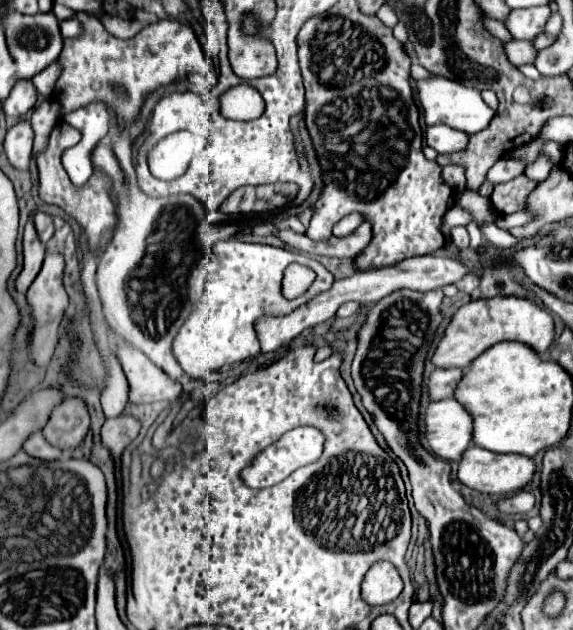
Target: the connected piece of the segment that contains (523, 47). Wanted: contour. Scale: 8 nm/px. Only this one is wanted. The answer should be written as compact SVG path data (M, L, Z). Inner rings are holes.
M520 40L502 42L502 48L504 48L504 54L508 56L508 60L514 64L524 64L524 62L536 60L536 50L532 50L530 42L520 42Z

